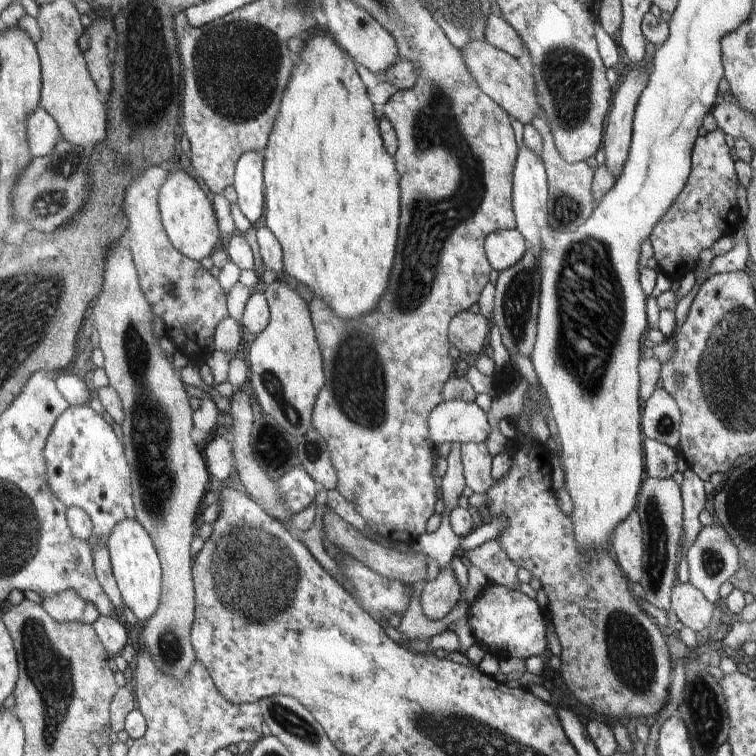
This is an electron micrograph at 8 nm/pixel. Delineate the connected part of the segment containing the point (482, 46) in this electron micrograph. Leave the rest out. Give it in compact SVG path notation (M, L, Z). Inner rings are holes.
M472 40L468 46L460 48L464 64L472 78L476 80L478 88L496 101L503 109L522 124L527 125L536 116L543 116L542 108L538 104L536 88L534 88L534 76L520 66L517 58L507 52L488 44L486 40Z

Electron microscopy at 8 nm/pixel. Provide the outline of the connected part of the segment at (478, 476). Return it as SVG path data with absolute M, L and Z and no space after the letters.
M469 442L461 444L460 456L462 459L465 484L476 494L484 494L495 483L492 480L492 456L484 442Z

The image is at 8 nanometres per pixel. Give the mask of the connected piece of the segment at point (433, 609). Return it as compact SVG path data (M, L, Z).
M448 564L444 570L440 570L434 580L426 581L422 588L420 608L424 616L432 622L446 618L448 612L463 596L451 564Z

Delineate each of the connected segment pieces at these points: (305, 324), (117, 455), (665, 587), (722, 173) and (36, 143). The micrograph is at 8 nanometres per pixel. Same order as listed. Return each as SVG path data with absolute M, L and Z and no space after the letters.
M276 280L264 292L270 316L269 323L248 350L250 384L260 408L290 432L304 436L312 427L312 410L320 388L324 386L323 357L311 322L308 303L294 289L292 281Z
M88 404L82 406L70 405L56 419L44 447L46 460L46 480L48 488L66 508L78 506L87 512L93 524L93 533L90 540L91 550L96 550L102 542L107 542L113 528L126 518L135 518L134 503L132 500L132 485L130 482L130 466L124 456L124 446L112 427L94 412Z
M672 477L670 479L649 478L642 482L640 494L638 494L635 511L638 512L643 530L643 563L642 580L640 586L644 589L644 598L652 606L668 612L671 609L671 590L677 578L678 553L680 546L680 536L682 536L683 525L683 500L681 497L680 484L676 483Z
M720 128L705 136L698 136L693 146L691 156L691 173L686 186L662 216L662 220L652 229L649 236L654 250L654 257L658 264L658 271L666 274L671 281L680 281L688 272L695 272L699 267L699 255L702 250L712 248L722 236L733 236L734 231L742 224L740 207L738 206L737 190L739 180L735 171L735 162L730 156L730 149L726 145L726 136Z
M38 105L38 108L28 116L26 136L28 136L30 152L34 158L50 156L56 144L62 140L56 120L42 108L42 105Z

